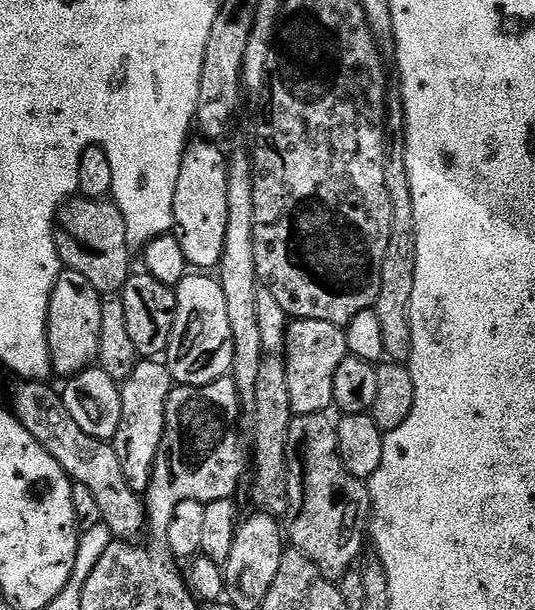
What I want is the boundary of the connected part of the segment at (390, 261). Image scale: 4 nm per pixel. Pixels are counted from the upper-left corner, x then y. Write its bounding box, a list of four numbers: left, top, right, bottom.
[373,150,414,363]

